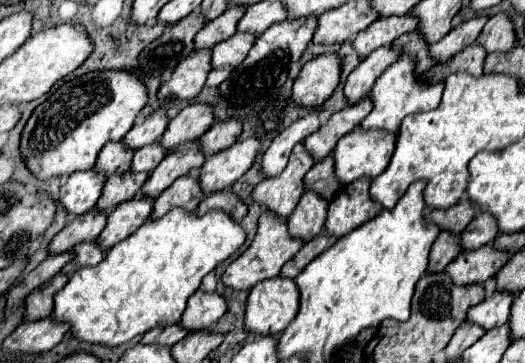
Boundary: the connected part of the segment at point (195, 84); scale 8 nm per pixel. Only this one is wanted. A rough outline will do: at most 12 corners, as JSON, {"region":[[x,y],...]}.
{"region":[[211,49],[183,59],[159,97],[193,99],[211,71]]}

